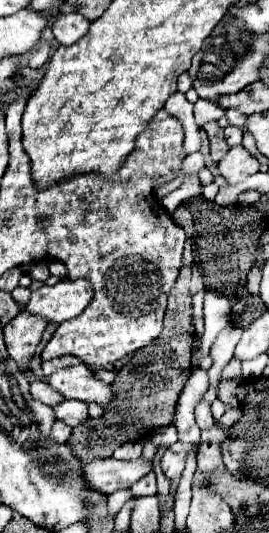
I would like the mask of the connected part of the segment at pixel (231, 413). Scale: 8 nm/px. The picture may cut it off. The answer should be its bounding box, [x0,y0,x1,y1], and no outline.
[219,407,241,427]

